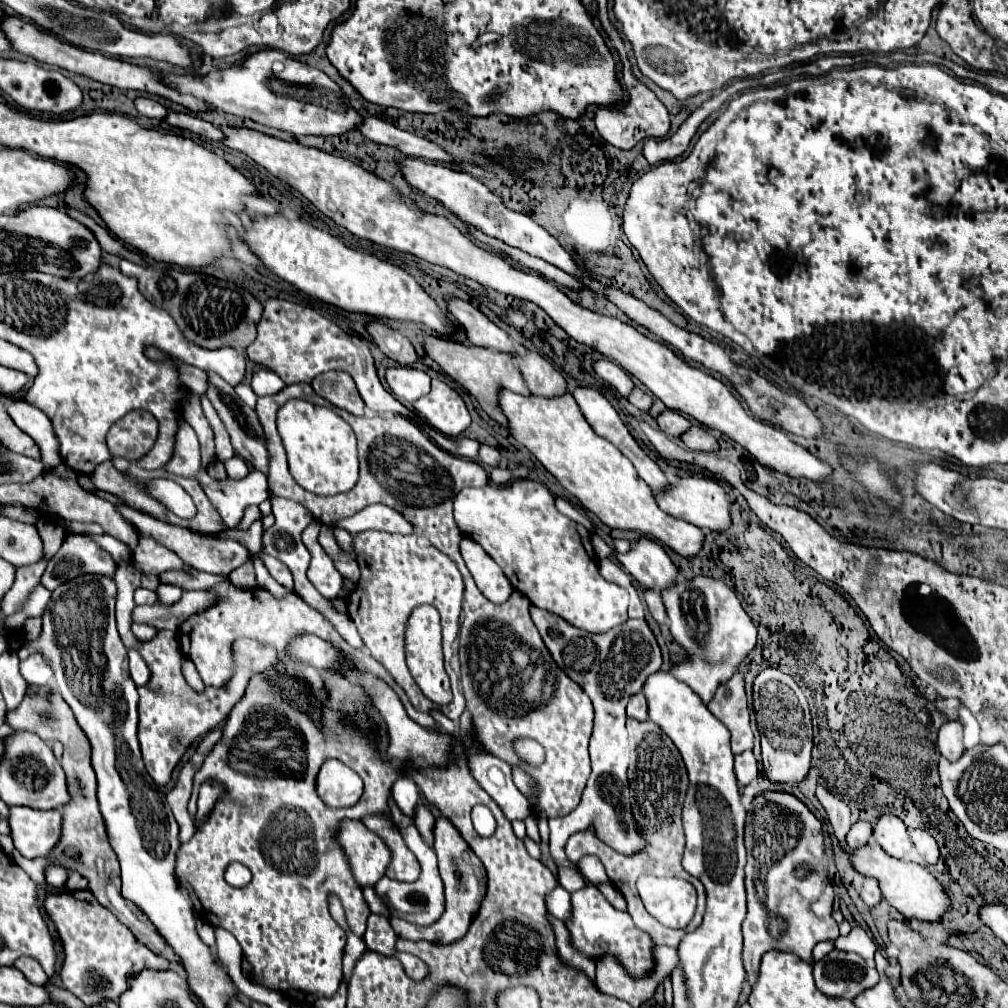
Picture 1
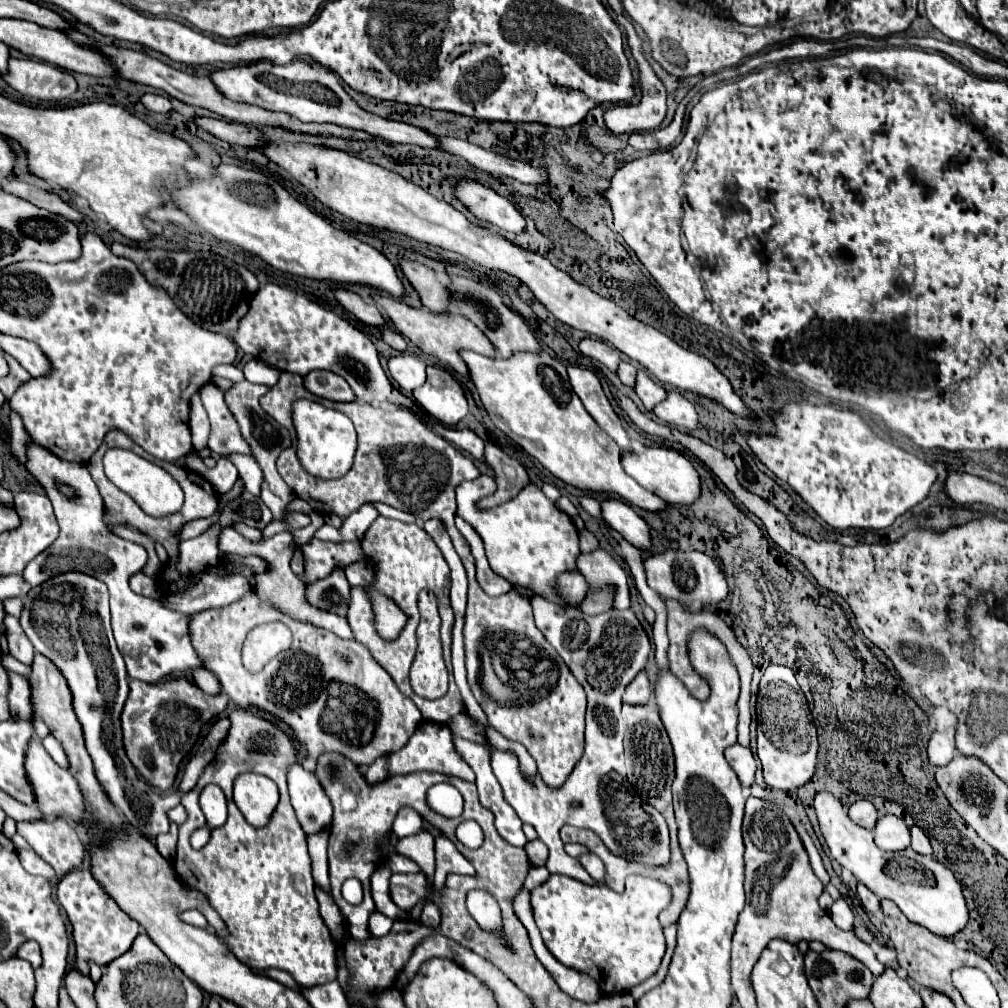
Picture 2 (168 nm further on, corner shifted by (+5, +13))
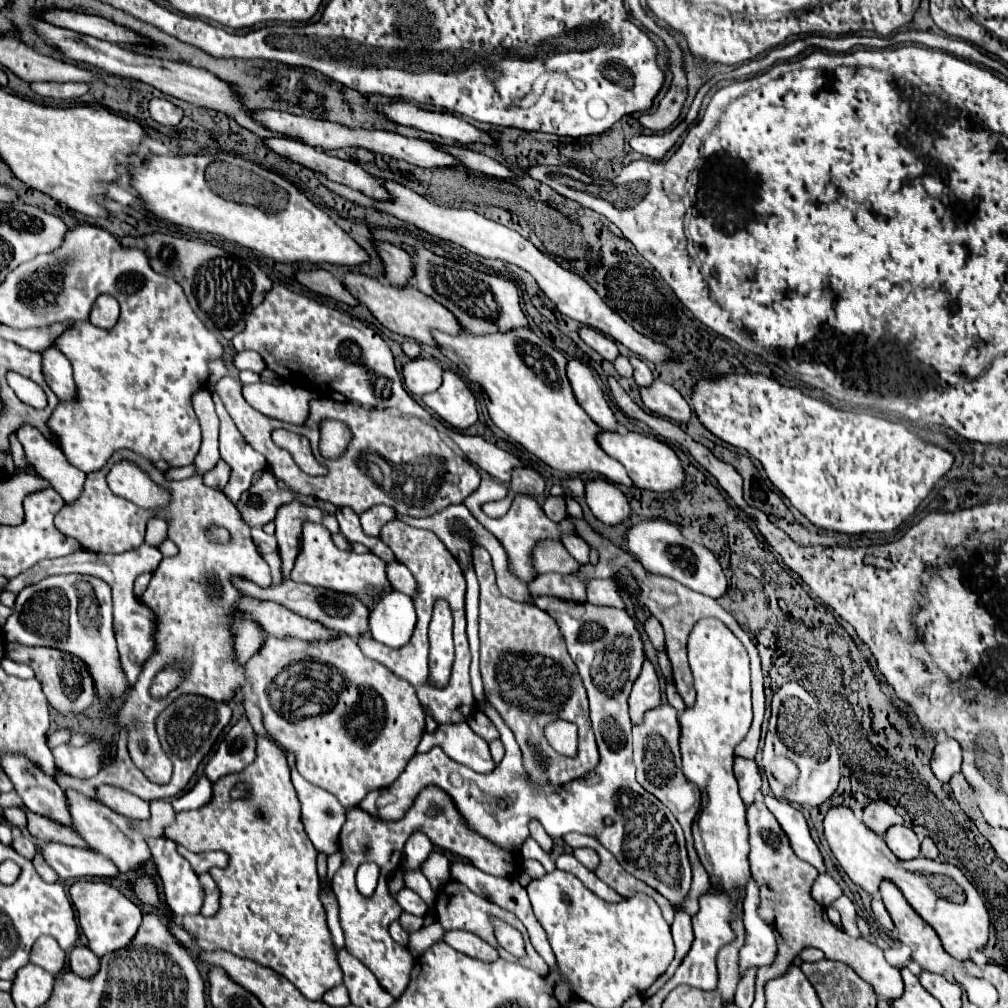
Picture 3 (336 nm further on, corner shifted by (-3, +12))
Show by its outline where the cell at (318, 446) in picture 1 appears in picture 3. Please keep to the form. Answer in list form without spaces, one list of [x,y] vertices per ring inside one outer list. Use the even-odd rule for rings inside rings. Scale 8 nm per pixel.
[[[325,421],[321,425],[321,453],[325,457],[339,457],[351,441],[351,431],[339,421]]]

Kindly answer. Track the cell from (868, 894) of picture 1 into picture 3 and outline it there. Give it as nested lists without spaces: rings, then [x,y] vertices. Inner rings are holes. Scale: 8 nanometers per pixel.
[[[879,897],[873,899],[873,915],[887,931],[893,931],[893,921],[891,921],[891,917],[889,917],[889,913],[887,913],[887,909]]]

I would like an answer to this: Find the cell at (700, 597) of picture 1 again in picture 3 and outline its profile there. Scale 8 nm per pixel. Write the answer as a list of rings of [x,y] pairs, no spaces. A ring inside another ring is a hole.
[[[649,519],[649,521],[639,521],[637,525],[633,525],[627,531],[627,549],[643,563],[643,567],[649,573],[665,575],[675,581],[681,581],[685,587],[697,593],[709,595],[713,599],[719,599],[727,591],[727,579],[715,555],[699,543],[689,543],[679,533],[679,527],[669,521]]]

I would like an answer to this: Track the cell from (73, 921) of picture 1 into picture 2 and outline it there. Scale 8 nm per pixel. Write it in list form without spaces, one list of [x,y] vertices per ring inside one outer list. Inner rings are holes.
[[[77,868],[69,872],[59,884],[57,884],[57,900],[67,912],[67,918],[73,926],[73,940],[75,940],[75,950],[77,950],[77,960],[75,968],[81,974],[89,974],[89,964],[95,962],[99,966],[111,964],[117,956],[125,954],[133,940],[143,932],[141,924],[127,916],[113,898],[93,880],[89,868]]]

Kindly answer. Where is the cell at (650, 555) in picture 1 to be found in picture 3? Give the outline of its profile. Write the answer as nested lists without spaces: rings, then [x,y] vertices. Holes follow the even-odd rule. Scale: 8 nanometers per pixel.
[[[607,479],[585,481],[585,501],[593,515],[607,525],[617,525],[631,511],[625,495]]]

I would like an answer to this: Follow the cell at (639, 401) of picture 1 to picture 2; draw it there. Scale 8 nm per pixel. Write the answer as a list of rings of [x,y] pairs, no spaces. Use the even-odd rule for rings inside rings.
[[[621,362],[619,364],[619,370],[617,370],[617,376],[619,380],[625,384],[625,386],[635,386],[635,378],[637,378],[637,368],[629,362]]]

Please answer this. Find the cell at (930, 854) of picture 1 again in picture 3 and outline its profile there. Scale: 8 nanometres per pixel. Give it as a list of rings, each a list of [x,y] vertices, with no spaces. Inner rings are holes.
[[[925,837],[925,839],[922,840],[921,853],[923,856],[932,860],[937,860],[939,857],[939,850],[937,849],[937,846],[934,841],[929,839],[929,837]]]

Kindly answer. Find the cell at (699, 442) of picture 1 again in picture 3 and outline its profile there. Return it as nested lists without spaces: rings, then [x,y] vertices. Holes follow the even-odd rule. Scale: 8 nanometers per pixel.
[[[655,379],[649,387],[641,387],[639,395],[641,395],[645,407],[659,417],[665,417],[665,419],[671,419],[677,423],[685,423],[693,415],[687,401],[681,397],[681,393],[663,381]]]

